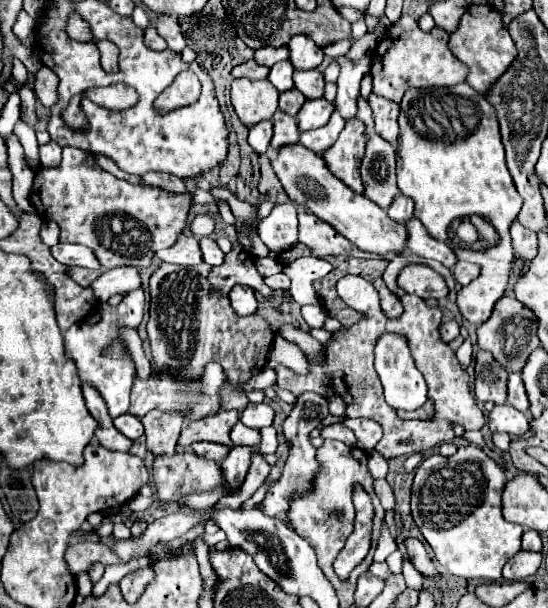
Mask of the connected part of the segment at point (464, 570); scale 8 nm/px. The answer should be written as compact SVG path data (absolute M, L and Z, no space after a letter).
M460 446L450 458L440 454L428 456L414 472L412 484L412 518L420 528L426 542L432 546L436 560L454 576L460 578L482 578L482 580L502 580L504 564L520 550L522 526L510 524L502 516L502 488L506 476L502 468L488 458L478 446Z

